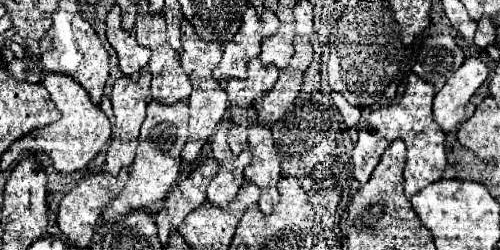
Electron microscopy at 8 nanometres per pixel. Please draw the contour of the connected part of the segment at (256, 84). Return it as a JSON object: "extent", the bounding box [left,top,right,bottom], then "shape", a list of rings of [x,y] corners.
{"extent":[226,59,278,107],"shape":[[[250,59],[248,61],[248,71],[246,71],[246,79],[238,81],[238,79],[230,79],[226,93],[232,105],[238,107],[250,107],[252,101],[256,97],[266,95],[276,79],[278,79],[278,67],[276,65],[262,65],[260,59]]]}

